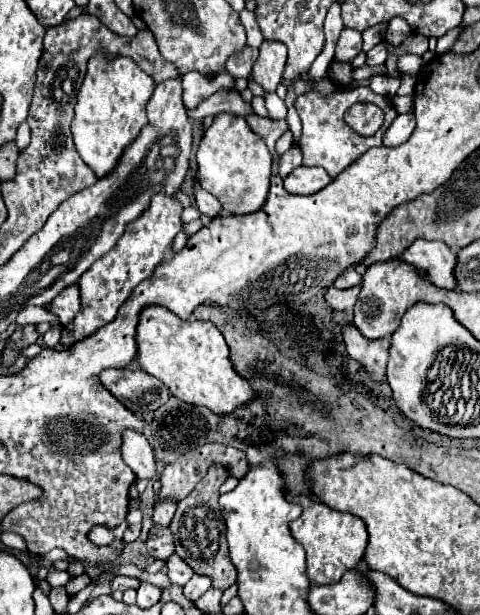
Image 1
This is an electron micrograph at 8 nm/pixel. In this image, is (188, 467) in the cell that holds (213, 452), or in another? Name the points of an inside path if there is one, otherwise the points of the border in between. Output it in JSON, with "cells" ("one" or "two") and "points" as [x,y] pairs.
{"cells":"one","points":[[210,457]]}

